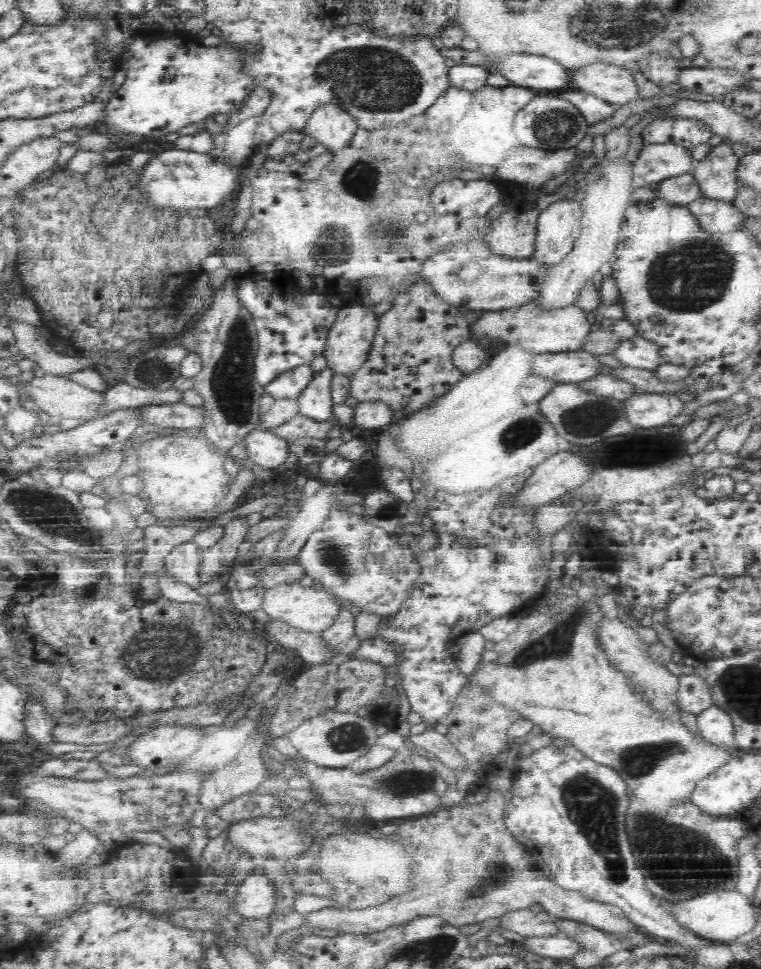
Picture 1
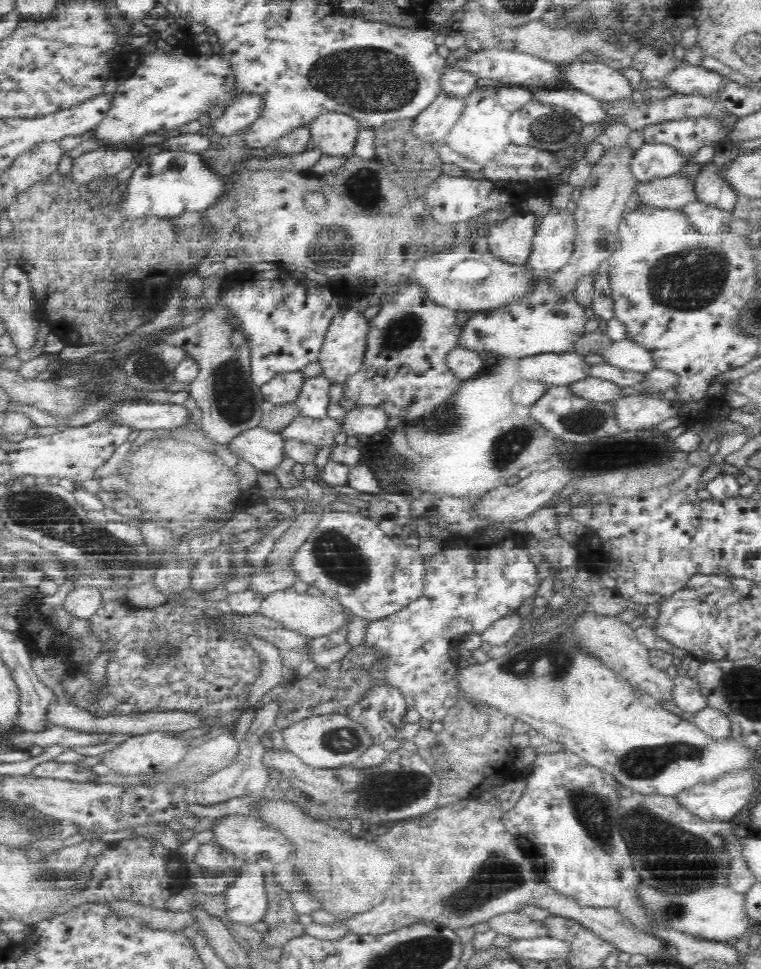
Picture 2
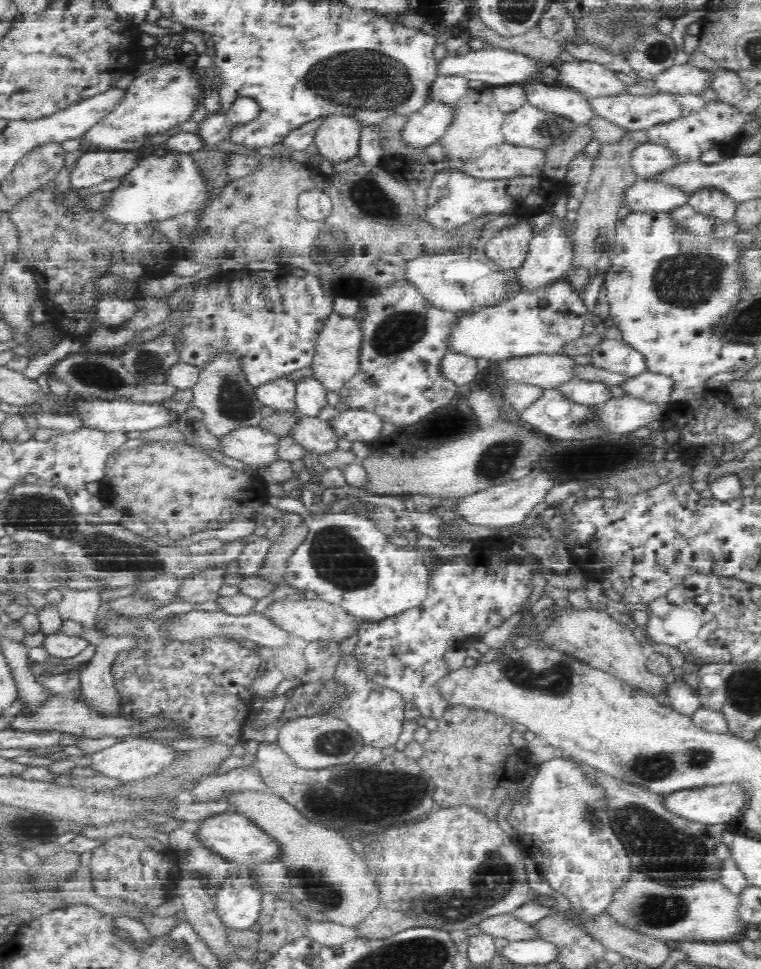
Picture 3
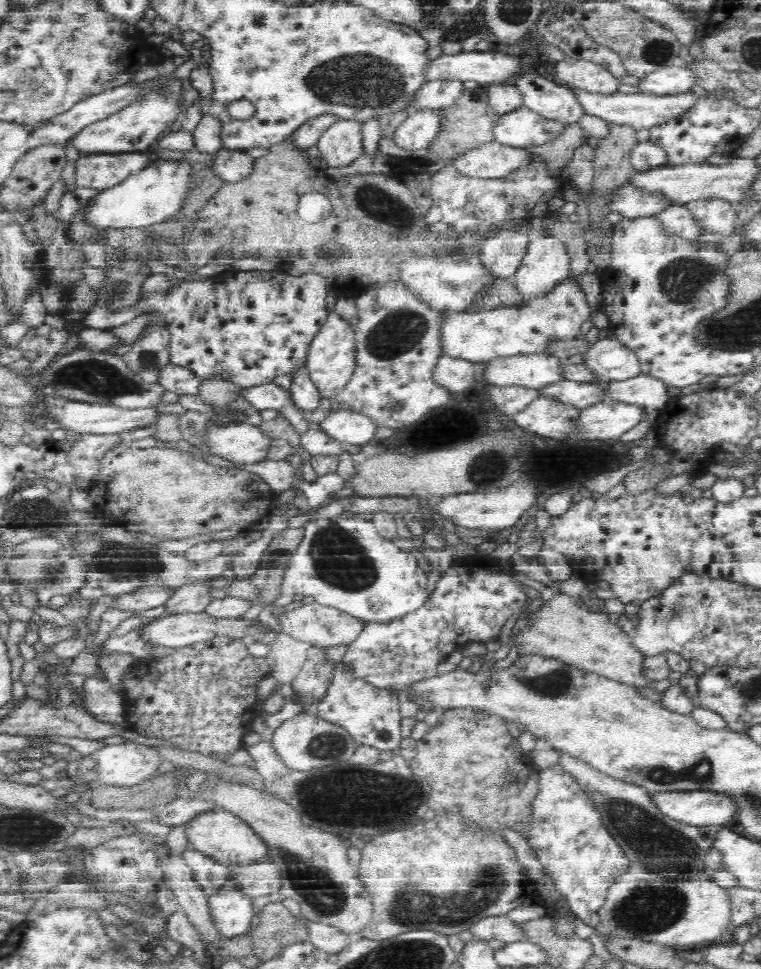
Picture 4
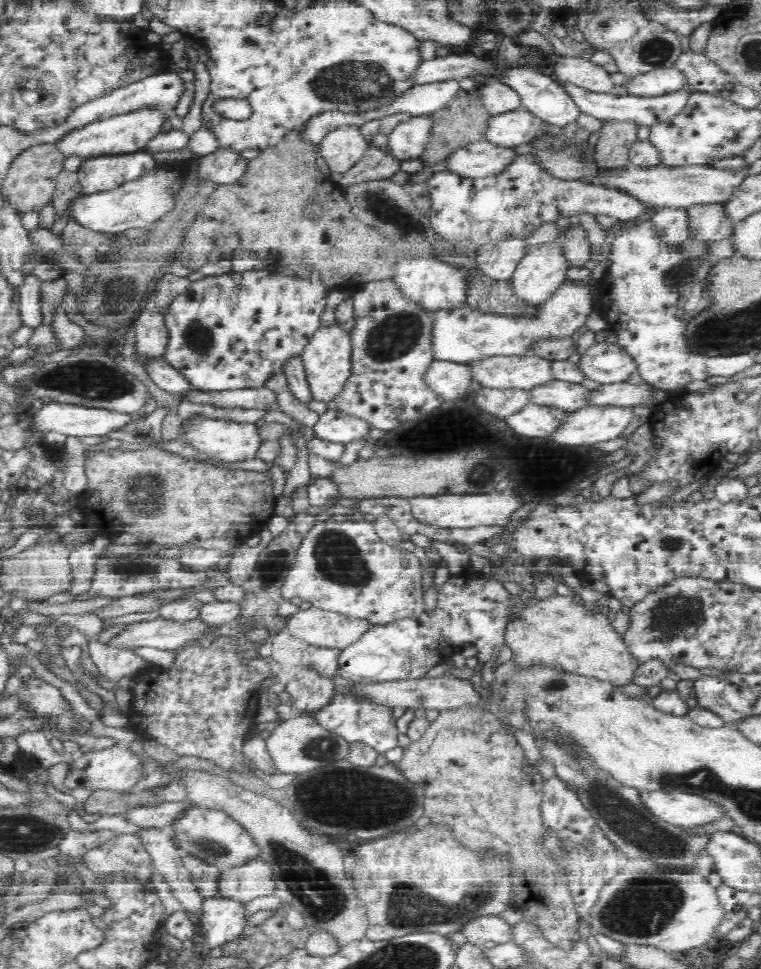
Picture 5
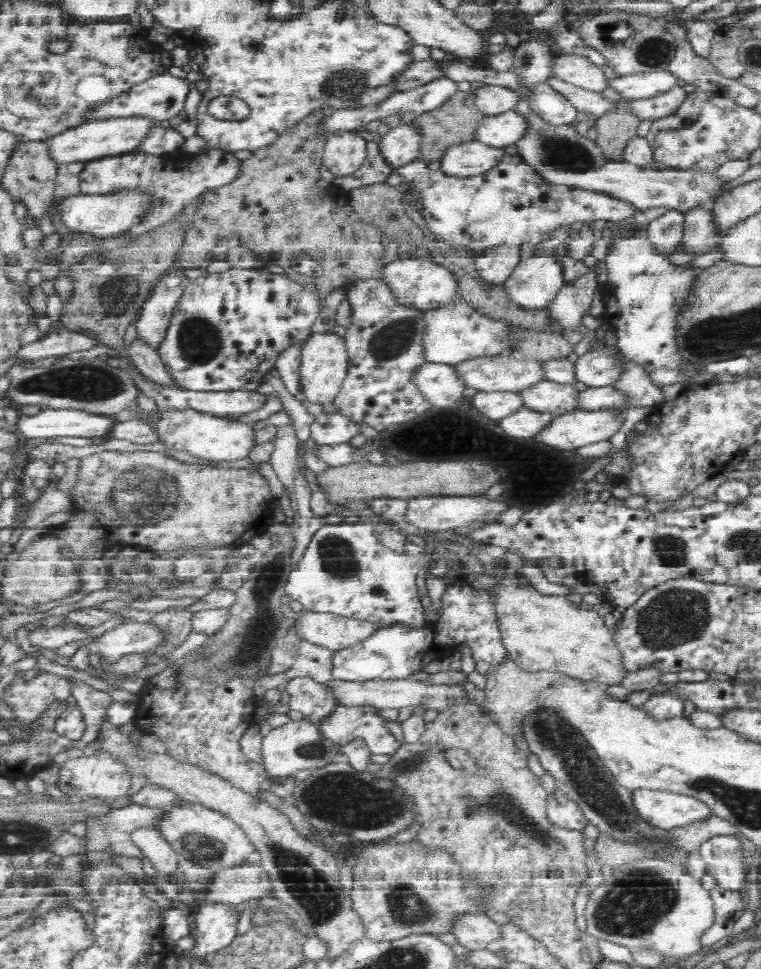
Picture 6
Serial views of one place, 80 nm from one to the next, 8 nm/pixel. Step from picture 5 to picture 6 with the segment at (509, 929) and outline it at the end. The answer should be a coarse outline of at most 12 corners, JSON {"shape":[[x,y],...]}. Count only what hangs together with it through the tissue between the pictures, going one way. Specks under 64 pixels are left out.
{"shape":[[492,913],[466,914],[452,927],[470,950],[503,937]]}

